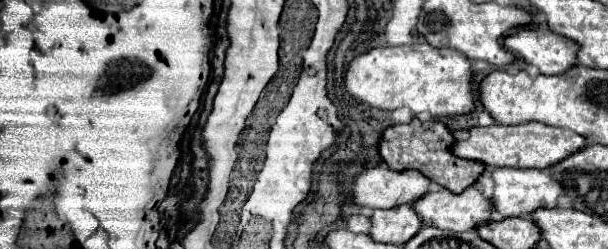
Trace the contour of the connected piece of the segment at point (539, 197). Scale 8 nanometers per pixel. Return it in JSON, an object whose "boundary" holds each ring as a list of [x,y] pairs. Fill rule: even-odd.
{"boundary":[[[495,169],[493,171],[495,193],[493,203],[503,217],[525,217],[537,209],[557,207],[557,199],[563,195],[561,183],[557,183],[547,171],[517,171],[517,169]]]}

